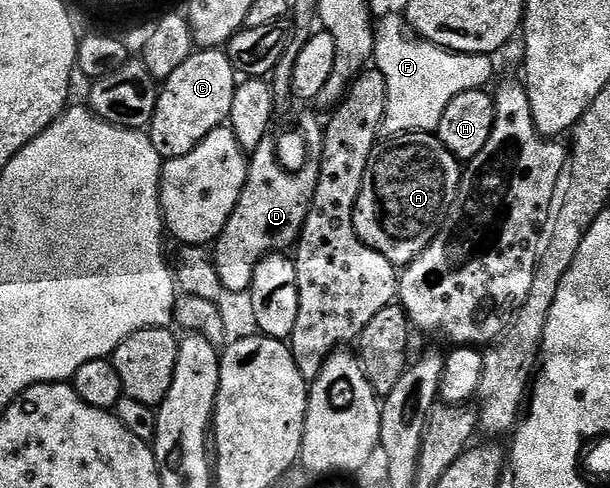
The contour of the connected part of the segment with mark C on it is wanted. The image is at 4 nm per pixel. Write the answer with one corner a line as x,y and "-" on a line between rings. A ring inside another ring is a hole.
199,48
191,53
189,58
175,72
161,82
157,108
153,112
153,120
149,127
149,137
153,148
157,148
160,158
176,158
185,156
185,152
193,152
209,132
218,126
224,125
231,117
233,108
233,92
237,85
237,68
229,60
226,49

